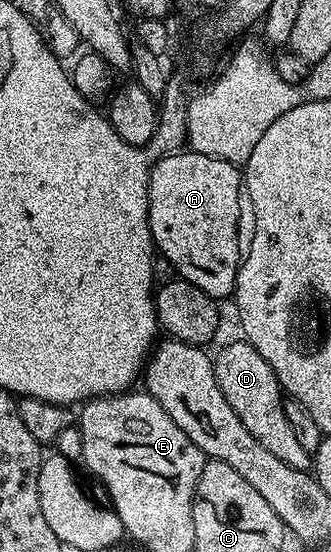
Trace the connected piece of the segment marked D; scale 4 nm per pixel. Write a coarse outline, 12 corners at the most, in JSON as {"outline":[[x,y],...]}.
{"outline":[[244,340],[213,358],[243,428],[291,468],[311,456],[275,372]]}

